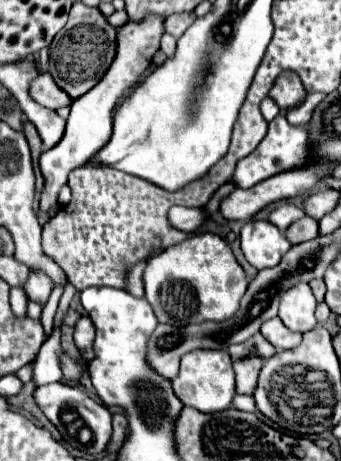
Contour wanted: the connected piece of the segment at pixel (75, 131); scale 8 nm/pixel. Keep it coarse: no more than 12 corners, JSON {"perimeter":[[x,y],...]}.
{"perimeter":[[164,20],[120,28],[116,60],[42,152],[40,214],[112,136],[112,110],[160,48]]}

